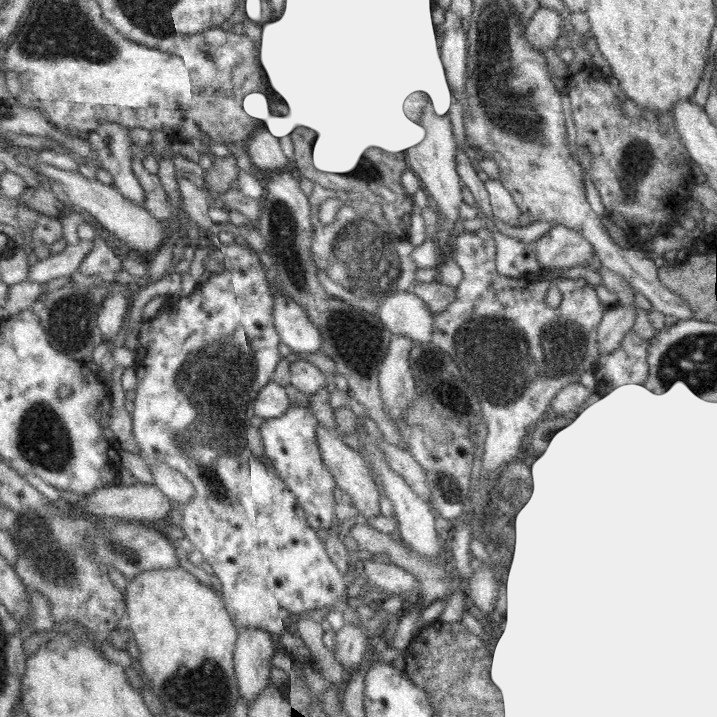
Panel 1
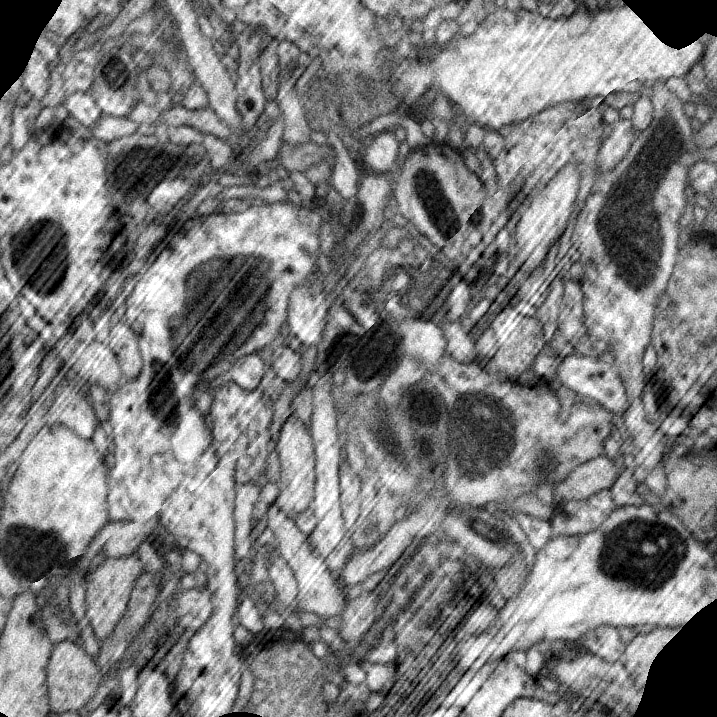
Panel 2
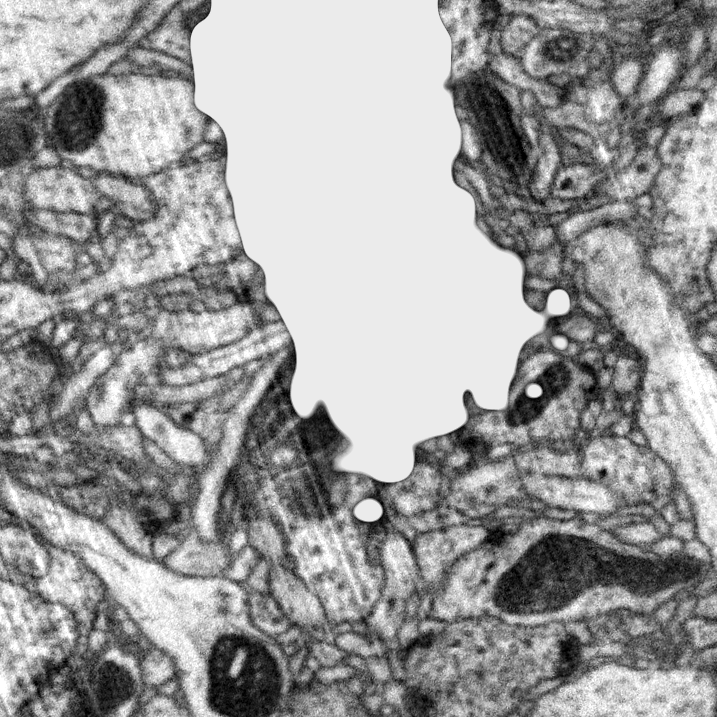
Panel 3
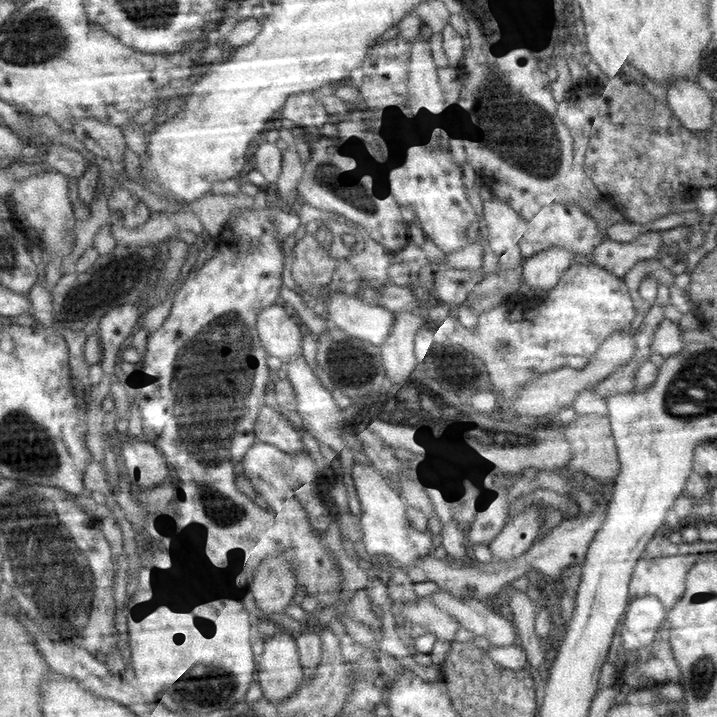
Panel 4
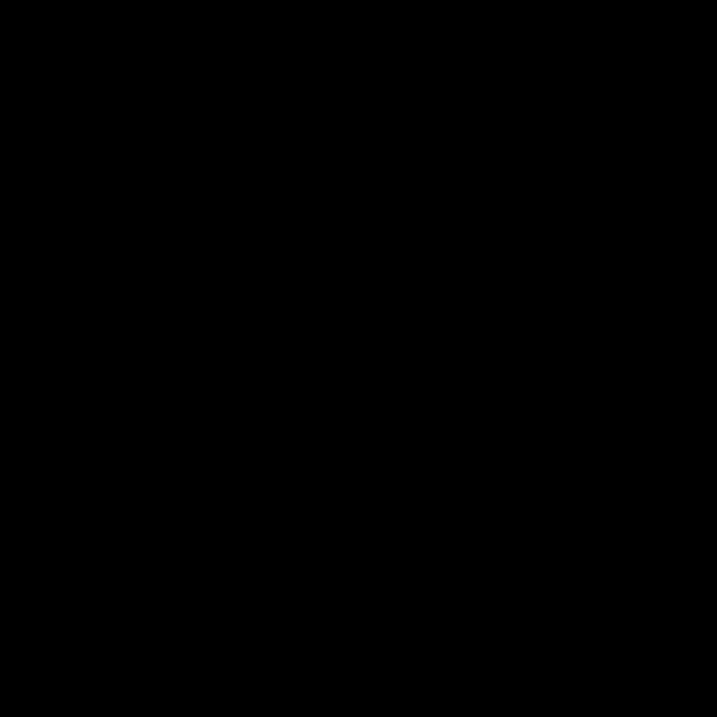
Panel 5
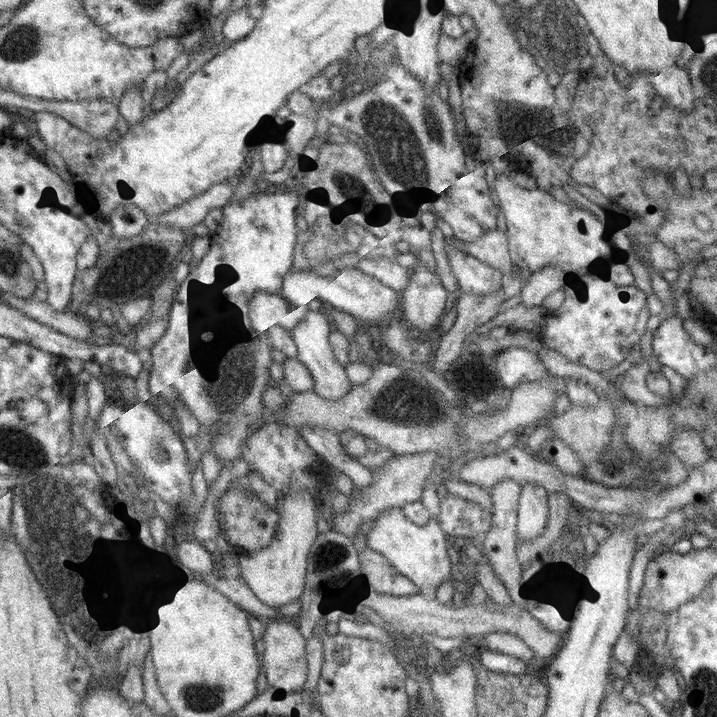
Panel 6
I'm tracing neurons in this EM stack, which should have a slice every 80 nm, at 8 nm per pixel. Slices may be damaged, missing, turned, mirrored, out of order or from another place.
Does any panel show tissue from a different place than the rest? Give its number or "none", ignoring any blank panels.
none

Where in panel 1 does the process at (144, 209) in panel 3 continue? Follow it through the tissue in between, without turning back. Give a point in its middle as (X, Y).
(255, 651)

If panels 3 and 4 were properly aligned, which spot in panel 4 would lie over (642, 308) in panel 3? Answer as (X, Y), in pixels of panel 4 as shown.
(231, 106)

